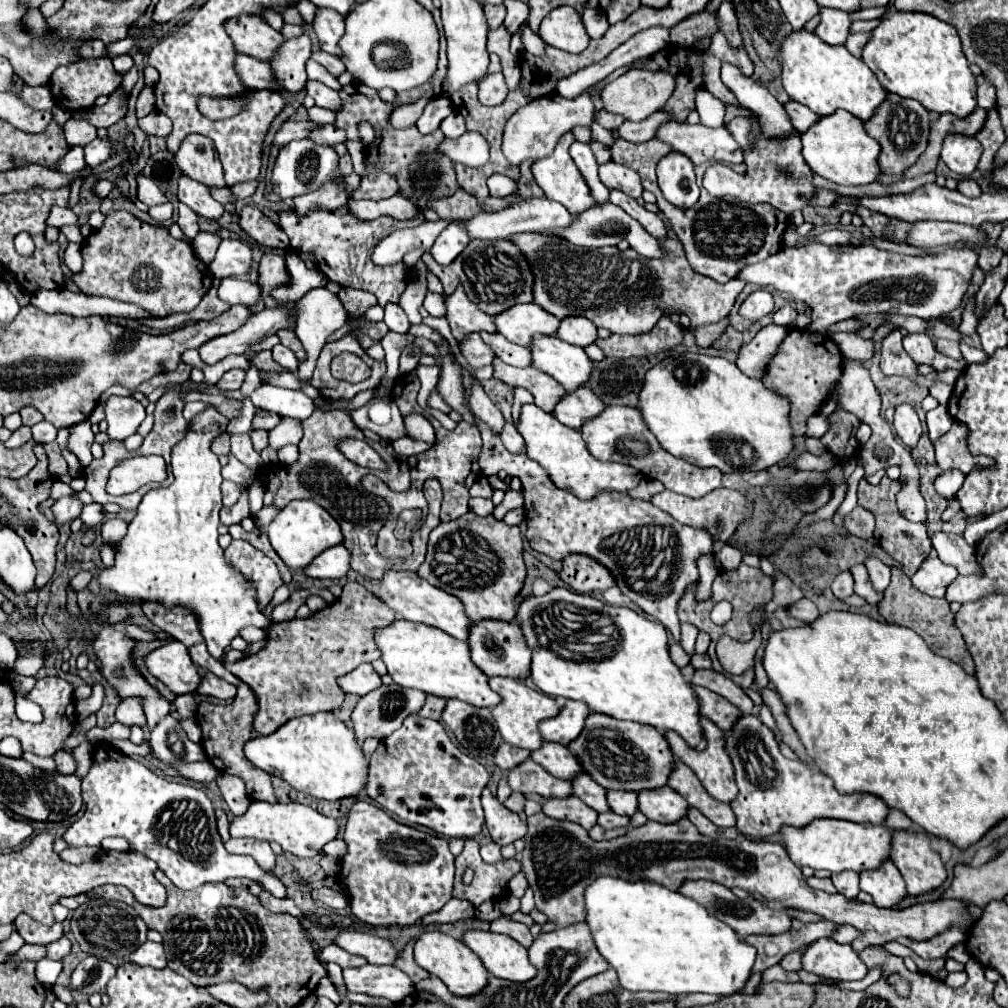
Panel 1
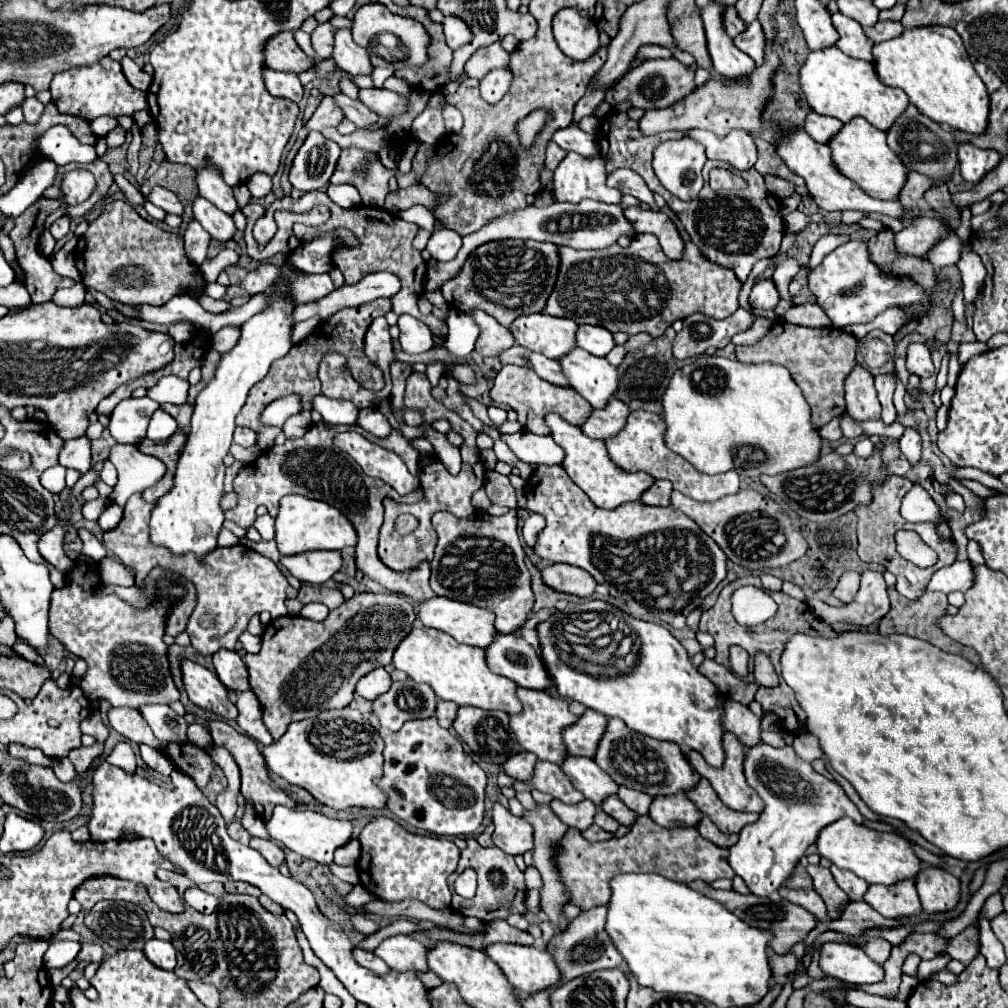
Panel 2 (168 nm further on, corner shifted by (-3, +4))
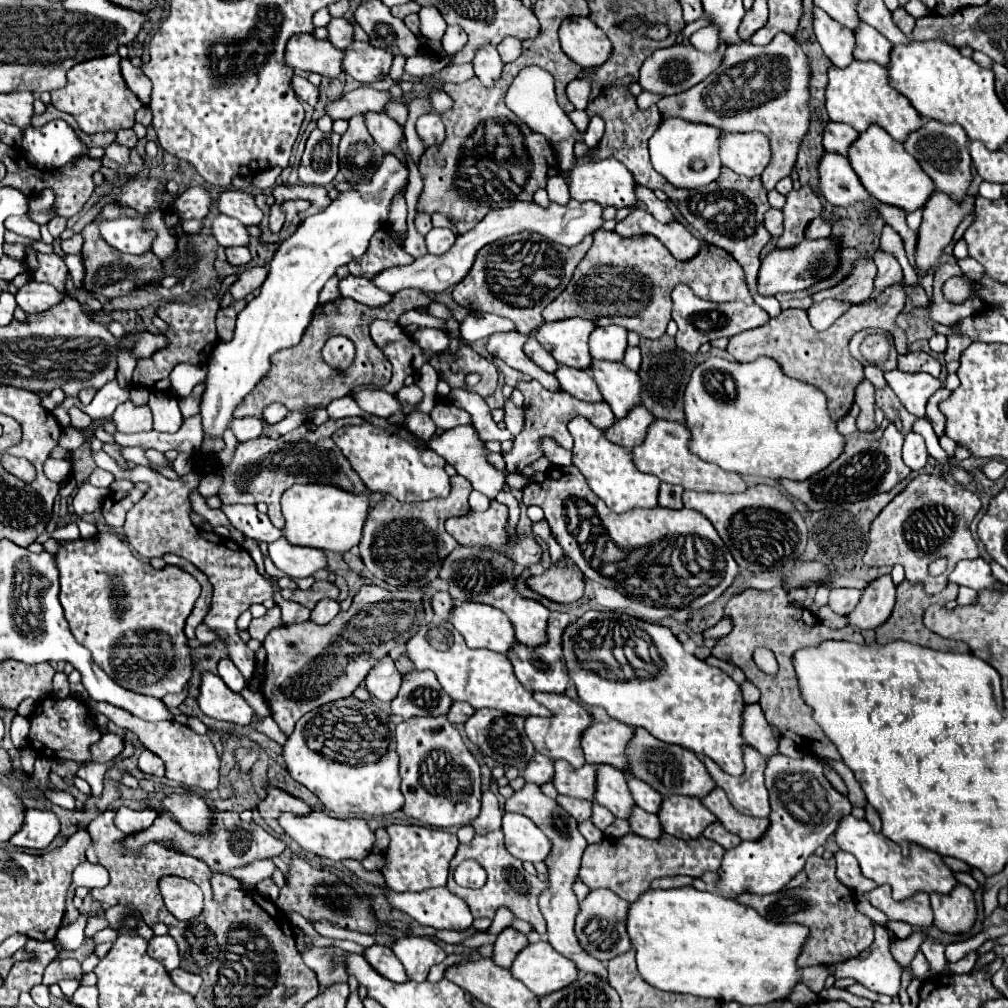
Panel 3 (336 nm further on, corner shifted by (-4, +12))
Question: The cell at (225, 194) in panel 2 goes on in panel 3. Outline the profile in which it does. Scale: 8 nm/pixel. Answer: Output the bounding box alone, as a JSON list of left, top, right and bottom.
[219,190,263,226]

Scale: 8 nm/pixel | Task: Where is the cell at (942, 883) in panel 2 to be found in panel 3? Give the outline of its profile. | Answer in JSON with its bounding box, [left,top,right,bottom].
[931,884,977,934]

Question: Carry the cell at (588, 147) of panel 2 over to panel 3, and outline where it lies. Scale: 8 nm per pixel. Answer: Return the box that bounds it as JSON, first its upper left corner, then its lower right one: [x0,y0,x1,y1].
[505,66,581,144]

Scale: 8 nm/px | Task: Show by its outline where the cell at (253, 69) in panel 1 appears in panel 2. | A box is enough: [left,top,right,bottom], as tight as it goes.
[262,68,304,102]

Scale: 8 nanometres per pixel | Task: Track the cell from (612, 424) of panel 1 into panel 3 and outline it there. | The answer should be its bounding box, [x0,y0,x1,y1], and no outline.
[633,420,747,492]

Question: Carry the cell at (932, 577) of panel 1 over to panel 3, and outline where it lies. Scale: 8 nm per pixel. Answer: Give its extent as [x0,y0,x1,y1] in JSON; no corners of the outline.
[949,558,1005,590]

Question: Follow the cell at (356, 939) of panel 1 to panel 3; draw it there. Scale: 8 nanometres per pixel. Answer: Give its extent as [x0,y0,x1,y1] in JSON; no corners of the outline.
[393,936,445,982]

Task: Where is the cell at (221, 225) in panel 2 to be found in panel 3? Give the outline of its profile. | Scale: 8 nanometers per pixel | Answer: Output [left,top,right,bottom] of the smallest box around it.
[213,214,249,248]

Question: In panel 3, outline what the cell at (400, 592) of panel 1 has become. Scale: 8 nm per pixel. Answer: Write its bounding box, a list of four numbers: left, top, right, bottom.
[451,602,519,654]

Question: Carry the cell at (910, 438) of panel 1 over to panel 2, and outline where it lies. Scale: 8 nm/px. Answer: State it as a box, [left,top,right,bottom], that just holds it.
[898,428,922,464]

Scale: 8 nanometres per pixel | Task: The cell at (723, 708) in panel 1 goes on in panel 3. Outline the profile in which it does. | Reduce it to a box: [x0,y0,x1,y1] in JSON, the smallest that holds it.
[743,704,779,758]

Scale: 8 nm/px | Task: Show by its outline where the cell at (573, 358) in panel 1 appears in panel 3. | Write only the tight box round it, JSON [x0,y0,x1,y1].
[589,360,641,418]

